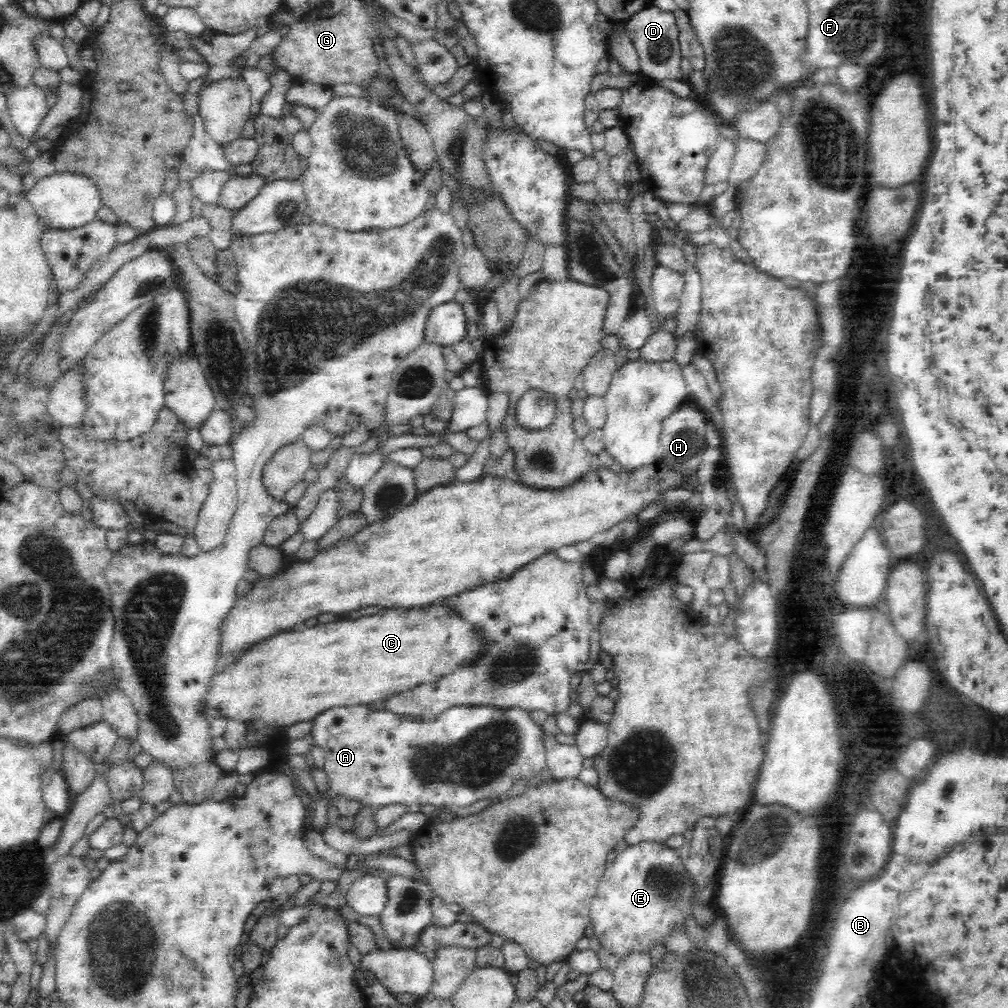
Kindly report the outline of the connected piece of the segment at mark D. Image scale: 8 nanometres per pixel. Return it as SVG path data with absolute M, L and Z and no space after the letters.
M650 4L644 10L632 14L624 22L624 25L639 54L640 74L644 74L646 77L656 80L656 82L663 82L664 80L682 81L686 79L681 62L683 58L681 42L679 41L681 32L678 31L673 12L664 11L658 6Z

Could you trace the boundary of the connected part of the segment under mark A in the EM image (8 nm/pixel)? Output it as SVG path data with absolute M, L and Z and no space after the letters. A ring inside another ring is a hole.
M365 704L340 705L334 708L327 708L324 712L320 712L320 714L314 716L311 735L313 736L313 744L315 746L320 746L325 752L325 765L323 766L323 770L326 772L328 778L328 782L326 782L326 788L328 788L328 790L326 790L324 794L322 794L320 790L316 792L316 801L313 803L313 822L309 829L312 829L314 825L320 826L320 824L324 822L338 799L355 800L363 804L363 806L369 806L374 809L388 806L389 804L401 804L405 807L412 806L412 804L434 804L437 808L455 809L469 806L483 798L489 798L497 796L502 792L508 792L512 784L519 778L527 777L527 779L529 779L545 767L544 745L542 745L542 739L540 739L540 726L532 722L529 711L520 708L499 709L489 706L455 706L443 712L438 719L432 722L424 722L404 716L392 715L392 713L388 711L371 710L368 709Z

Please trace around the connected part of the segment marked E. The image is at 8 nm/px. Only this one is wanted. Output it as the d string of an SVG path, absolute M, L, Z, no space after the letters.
M663 842L628 844L605 868L591 904L591 924L599 942L620 957L628 950L648 950L652 940L660 936L666 937L670 926L683 924L686 912L691 913L691 901L695 898L694 887L686 881L684 861L675 849Z

